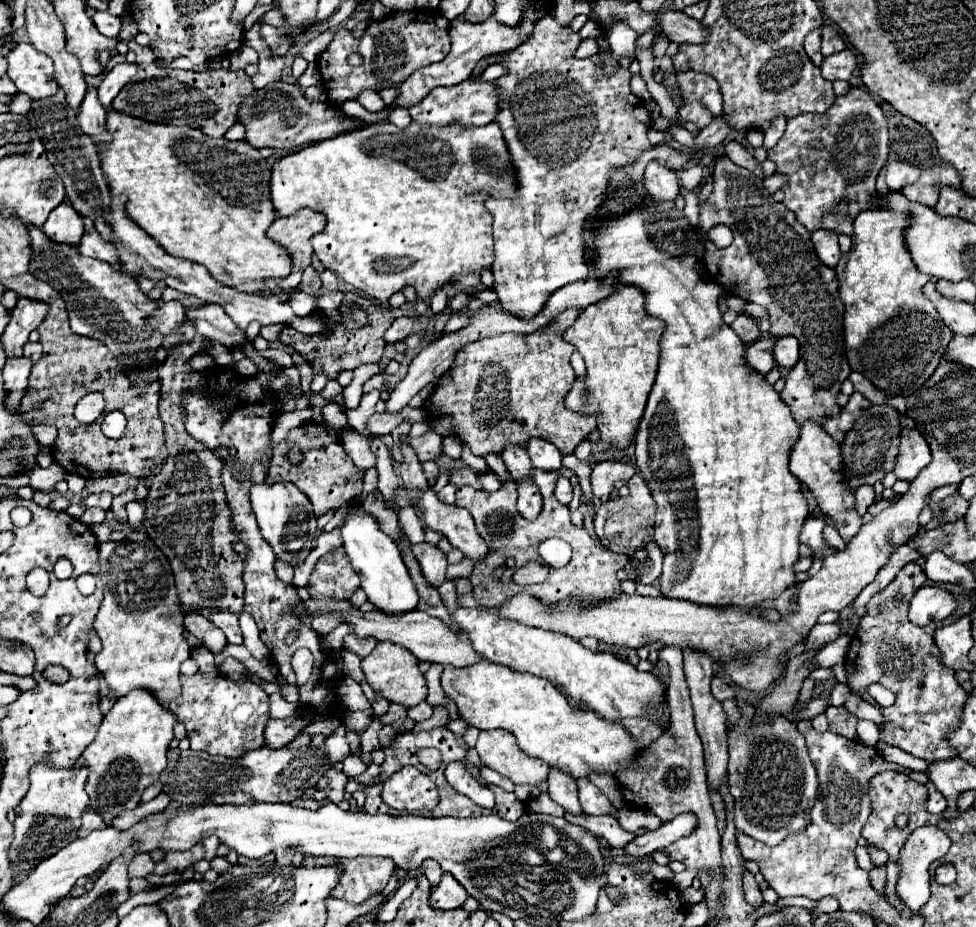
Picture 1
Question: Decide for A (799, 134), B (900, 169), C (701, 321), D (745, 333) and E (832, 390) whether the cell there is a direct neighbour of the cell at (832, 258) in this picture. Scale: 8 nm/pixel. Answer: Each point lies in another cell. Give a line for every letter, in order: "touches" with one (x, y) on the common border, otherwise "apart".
A: touches (825, 228)
B: apart
C: apart
D: apart
E: touches (817, 253)

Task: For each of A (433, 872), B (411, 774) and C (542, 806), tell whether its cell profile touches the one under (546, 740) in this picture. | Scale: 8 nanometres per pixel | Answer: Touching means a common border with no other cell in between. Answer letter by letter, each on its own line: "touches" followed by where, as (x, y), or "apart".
A: apart
B: apart
C: apart

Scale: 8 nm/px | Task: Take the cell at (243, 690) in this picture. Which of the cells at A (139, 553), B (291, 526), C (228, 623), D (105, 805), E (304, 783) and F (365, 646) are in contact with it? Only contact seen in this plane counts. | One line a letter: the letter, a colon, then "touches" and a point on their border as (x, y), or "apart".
A: touches (179, 693)
B: apart
C: apart
D: touches (172, 712)
E: touches (225, 755)
F: apart

